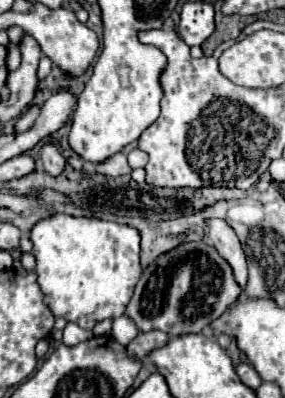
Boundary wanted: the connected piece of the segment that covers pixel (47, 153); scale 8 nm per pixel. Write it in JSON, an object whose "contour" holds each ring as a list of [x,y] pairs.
{"contour":[[[46,143],[46,145],[42,147],[42,151],[40,151],[40,161],[42,161],[44,171],[46,171],[48,175],[52,175],[52,177],[60,175],[60,173],[64,171],[64,167],[66,167],[66,159],[58,153],[58,149],[56,149],[54,143]]]}

